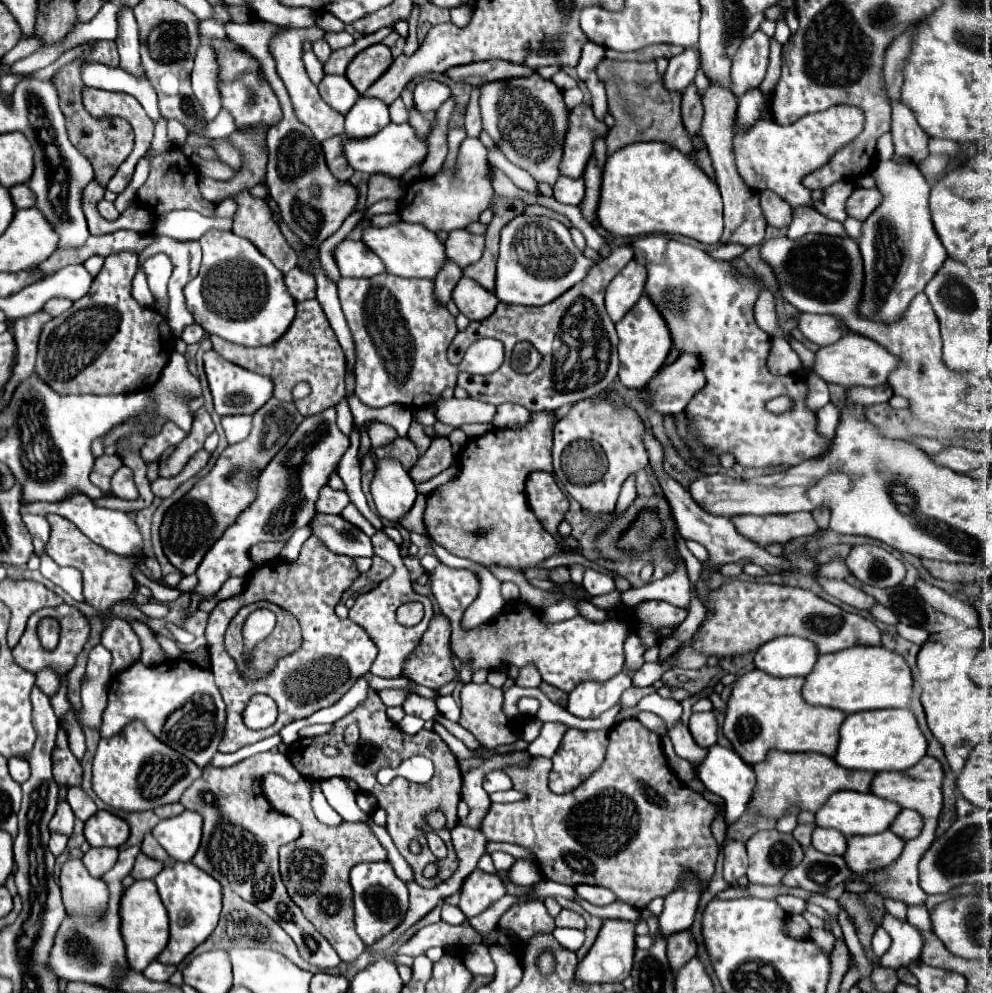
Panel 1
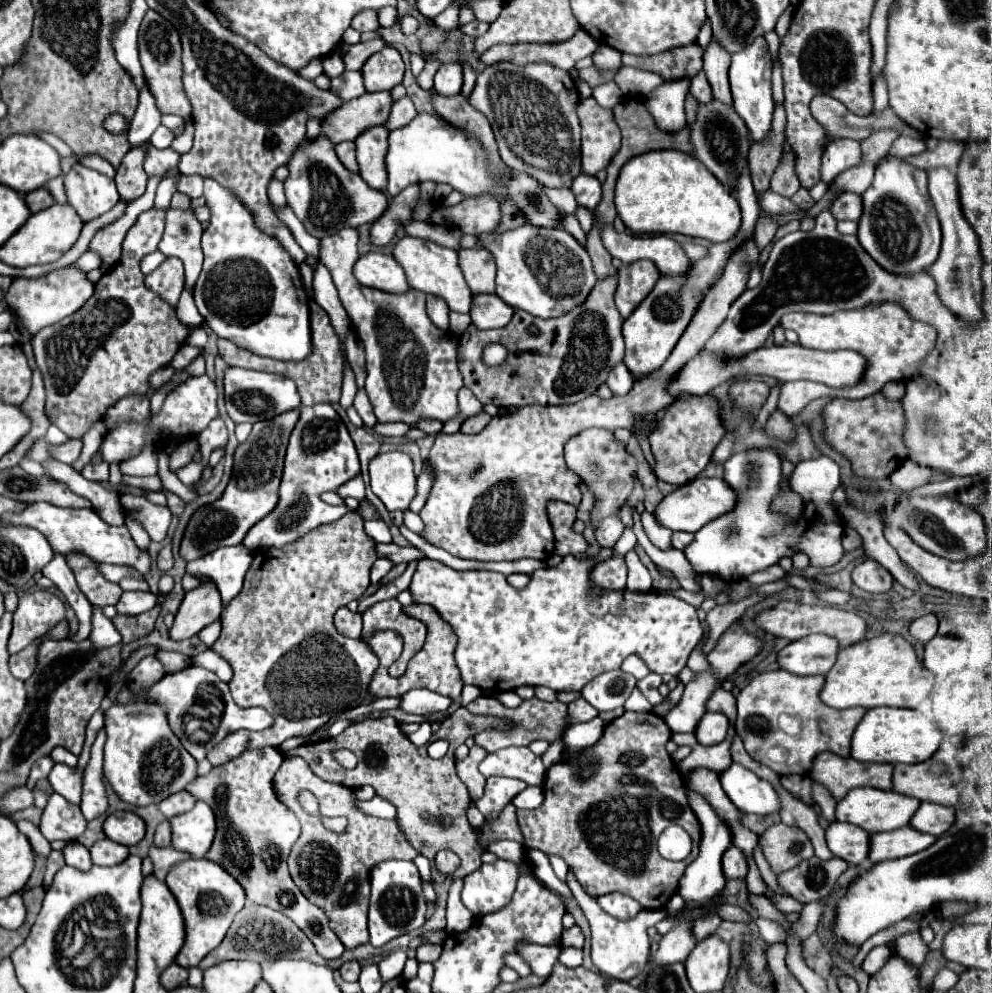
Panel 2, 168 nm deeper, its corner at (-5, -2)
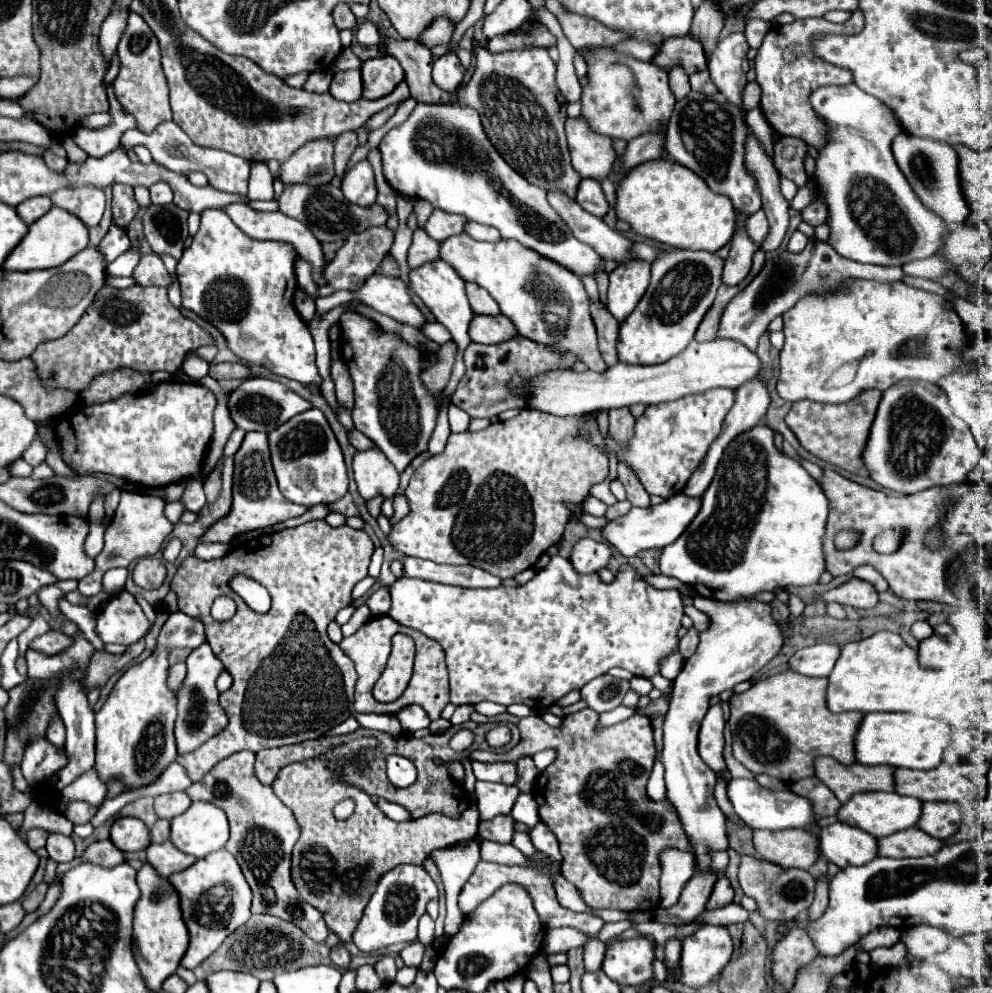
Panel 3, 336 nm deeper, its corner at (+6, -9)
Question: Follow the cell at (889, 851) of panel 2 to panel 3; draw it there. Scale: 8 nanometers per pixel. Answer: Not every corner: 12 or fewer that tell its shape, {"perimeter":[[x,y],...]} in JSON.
{"perimeter":[[916,826],[878,838],[878,856],[930,856],[942,848]]}

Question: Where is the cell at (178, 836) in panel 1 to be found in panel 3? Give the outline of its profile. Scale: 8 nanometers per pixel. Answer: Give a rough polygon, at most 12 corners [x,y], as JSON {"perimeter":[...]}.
{"perimeter":[[210,802],[170,820],[170,842],[204,858],[228,840],[226,814]]}

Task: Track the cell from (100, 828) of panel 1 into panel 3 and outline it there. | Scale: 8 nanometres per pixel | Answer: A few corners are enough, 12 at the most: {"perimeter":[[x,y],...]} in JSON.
{"perimeter":[[118,818],[110,840],[122,852],[150,844],[150,830],[138,818]]}

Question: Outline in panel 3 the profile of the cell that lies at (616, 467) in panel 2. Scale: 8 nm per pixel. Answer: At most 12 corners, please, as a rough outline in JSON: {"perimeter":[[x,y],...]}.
{"perimeter":[[580,540],[570,562],[588,574],[604,568],[610,544]]}

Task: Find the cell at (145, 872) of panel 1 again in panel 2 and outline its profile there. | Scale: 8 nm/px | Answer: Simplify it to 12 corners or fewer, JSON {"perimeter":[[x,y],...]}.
{"perimeter":[[169,847],[149,849],[153,875],[165,879],[171,865],[189,859],[189,853]]}

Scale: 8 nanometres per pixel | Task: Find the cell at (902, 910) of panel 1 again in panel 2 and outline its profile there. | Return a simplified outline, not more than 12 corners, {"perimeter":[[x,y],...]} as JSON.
{"perimeter":[[919,931],[895,940],[897,953],[921,968],[929,952]]}

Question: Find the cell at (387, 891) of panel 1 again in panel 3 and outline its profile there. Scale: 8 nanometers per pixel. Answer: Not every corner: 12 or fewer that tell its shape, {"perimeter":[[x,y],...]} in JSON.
{"perimeter":[[422,866],[382,874],[354,932],[362,952],[418,936],[438,898]]}

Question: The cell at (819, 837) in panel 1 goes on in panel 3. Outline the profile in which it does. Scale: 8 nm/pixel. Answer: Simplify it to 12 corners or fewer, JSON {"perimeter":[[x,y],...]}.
{"perimeter":[[842,822],[820,830],[820,850],[840,868],[878,856],[874,836]]}

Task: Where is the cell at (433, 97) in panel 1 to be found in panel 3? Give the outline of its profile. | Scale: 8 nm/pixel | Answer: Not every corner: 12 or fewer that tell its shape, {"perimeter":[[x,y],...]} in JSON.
{"perimeter":[[456,54],[434,60],[432,80],[454,94],[464,78]]}

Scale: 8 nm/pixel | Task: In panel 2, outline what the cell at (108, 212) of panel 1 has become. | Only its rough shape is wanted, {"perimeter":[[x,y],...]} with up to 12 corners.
{"perimeter":[[81,163],[65,195],[83,221],[119,201],[115,181]]}

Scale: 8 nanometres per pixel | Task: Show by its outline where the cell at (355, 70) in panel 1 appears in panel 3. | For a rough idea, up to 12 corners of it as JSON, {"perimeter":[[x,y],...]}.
{"perimeter":[[380,56],[362,64],[362,98],[386,96],[404,80],[400,62]]}

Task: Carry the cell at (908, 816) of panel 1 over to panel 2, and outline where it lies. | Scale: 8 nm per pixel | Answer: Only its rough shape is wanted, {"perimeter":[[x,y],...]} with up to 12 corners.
{"perimeter":[[921,803],[911,827],[943,835],[955,823],[955,809]]}

